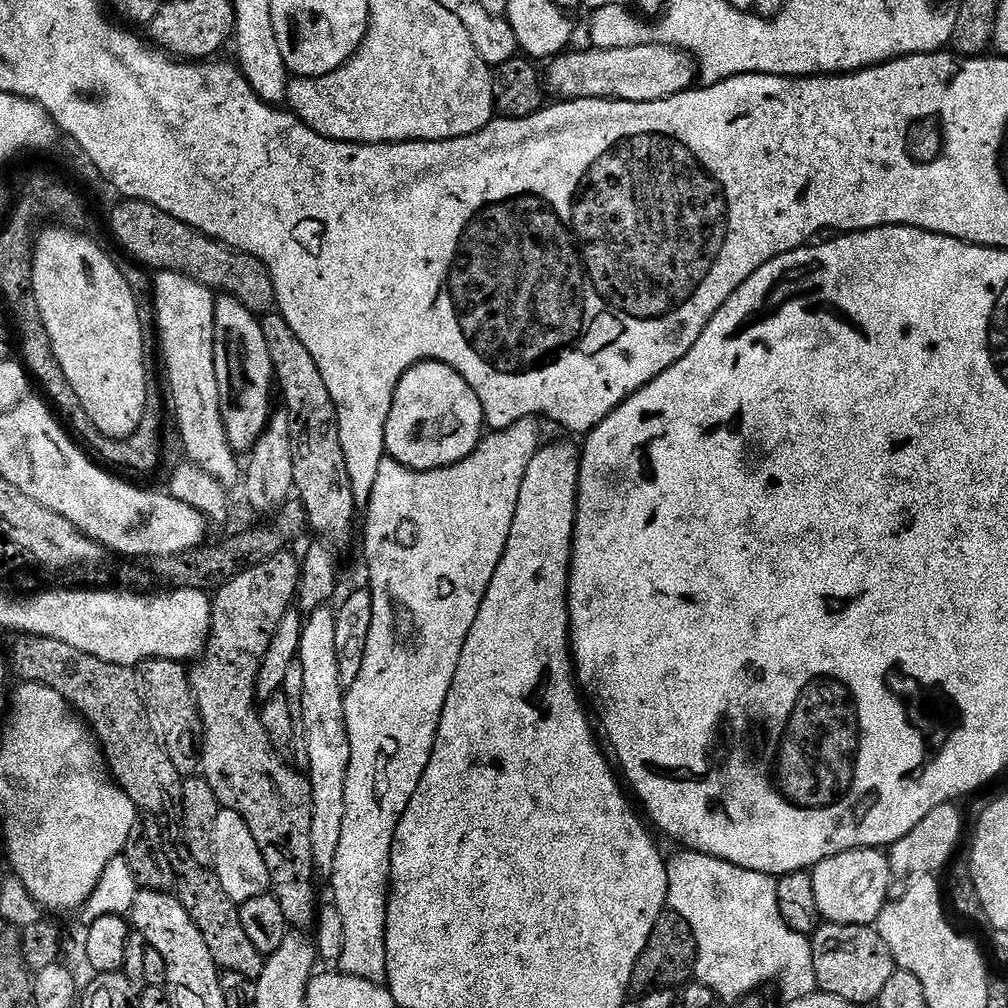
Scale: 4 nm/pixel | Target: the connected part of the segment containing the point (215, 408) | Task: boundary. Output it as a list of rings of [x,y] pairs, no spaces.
[[[161,271],[160,276],[155,277],[154,280],[154,311],[156,314],[156,327],[158,329],[158,344],[162,349],[162,356],[164,352],[164,364],[168,367],[168,382],[166,378],[166,384],[172,387],[172,400],[176,403],[176,424],[180,427],[180,440],[184,443],[184,452],[189,461],[198,465],[202,470],[206,470],[206,474],[210,474],[214,479],[222,485],[232,486],[232,483],[239,481],[242,476],[242,464],[238,461],[237,453],[233,452],[230,442],[226,438],[226,430],[224,429],[224,423],[222,422],[222,410],[220,409],[220,391],[218,390],[218,374],[214,374],[214,310],[216,309],[216,296],[213,289],[206,288],[204,285],[194,282],[190,278],[186,278],[182,274],[177,272],[165,272]]]

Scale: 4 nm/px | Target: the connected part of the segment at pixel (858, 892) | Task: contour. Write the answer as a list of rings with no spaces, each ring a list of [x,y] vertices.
[[[855,848],[837,856],[831,856],[811,869],[810,875],[814,882],[814,898],[818,902],[818,910],[821,917],[829,924],[875,925],[890,899],[888,891],[894,887],[890,862],[887,855],[879,848]]]

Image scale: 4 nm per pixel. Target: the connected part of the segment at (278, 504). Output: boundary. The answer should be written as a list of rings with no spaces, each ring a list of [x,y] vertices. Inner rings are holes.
[[[280,406],[273,411],[272,417],[268,419],[266,430],[258,438],[258,442],[252,451],[246,456],[246,471],[242,476],[244,492],[248,495],[248,504],[256,512],[261,512],[261,517],[268,518],[280,512],[289,500],[293,499],[296,483],[294,482],[294,442],[290,438],[290,414],[288,409]]]

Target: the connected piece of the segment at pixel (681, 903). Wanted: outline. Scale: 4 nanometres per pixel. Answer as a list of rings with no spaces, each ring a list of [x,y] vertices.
[[[680,850],[676,857],[667,861],[668,865],[668,902],[667,907],[677,912],[694,930],[696,939],[695,979],[710,986],[721,1001],[737,1002],[745,996],[763,989],[763,984],[776,980],[788,988],[788,1000],[797,1000],[817,991],[814,974],[814,954],[812,941],[786,926],[782,910],[778,910],[777,877],[767,876],[754,870],[734,866],[716,856],[701,852]]]

